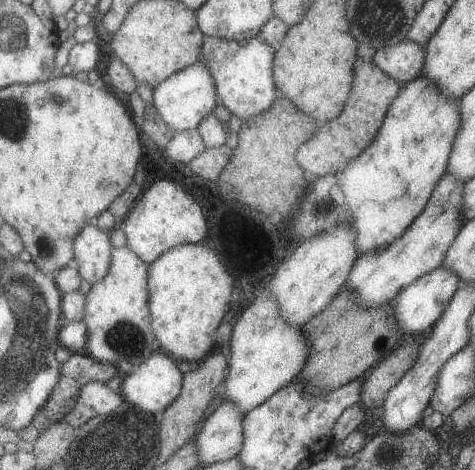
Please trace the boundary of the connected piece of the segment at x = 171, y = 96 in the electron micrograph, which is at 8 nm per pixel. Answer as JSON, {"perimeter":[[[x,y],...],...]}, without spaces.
{"perimeter":[[[198,61],[171,74],[153,89],[153,105],[164,122],[174,131],[194,130],[219,104],[215,80],[204,61]]]}

